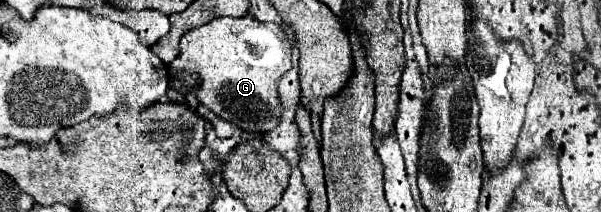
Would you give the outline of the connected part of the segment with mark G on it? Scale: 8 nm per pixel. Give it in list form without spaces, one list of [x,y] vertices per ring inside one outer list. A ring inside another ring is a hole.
[[[251,16],[241,18],[215,18],[209,24],[191,28],[181,38],[181,52],[169,64],[171,74],[193,72],[197,74],[197,86],[187,88],[197,96],[197,100],[215,112],[219,118],[239,126],[249,132],[267,132],[275,128],[281,116],[281,104],[277,98],[277,80],[291,68],[291,44],[293,40],[285,36],[285,32],[273,22],[259,22]]]

